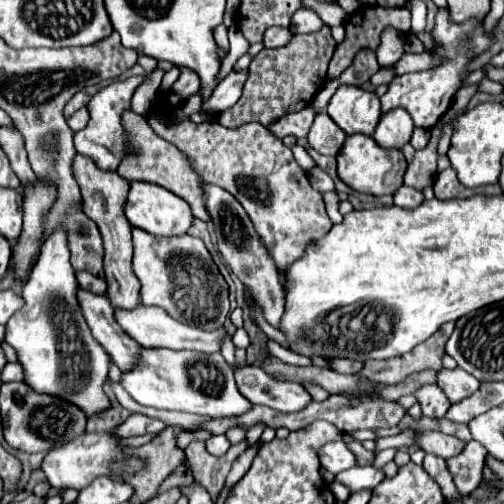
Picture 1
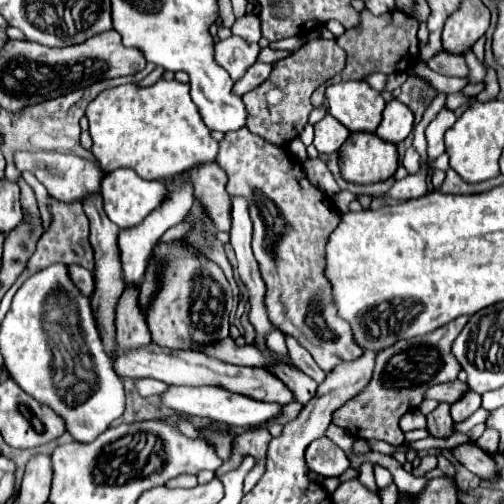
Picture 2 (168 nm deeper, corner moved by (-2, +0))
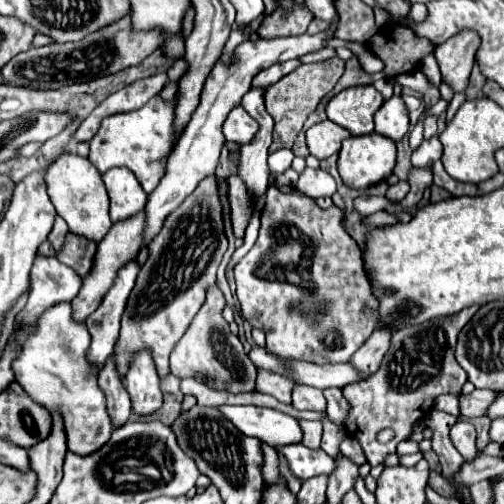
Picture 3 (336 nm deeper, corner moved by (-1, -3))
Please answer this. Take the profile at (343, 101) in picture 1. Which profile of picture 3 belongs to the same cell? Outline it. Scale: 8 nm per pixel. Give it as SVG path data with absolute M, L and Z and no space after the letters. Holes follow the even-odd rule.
M349 87L329 99L327 117L345 127L351 135L367 135L373 131L373 115L383 105L381 93L369 87Z

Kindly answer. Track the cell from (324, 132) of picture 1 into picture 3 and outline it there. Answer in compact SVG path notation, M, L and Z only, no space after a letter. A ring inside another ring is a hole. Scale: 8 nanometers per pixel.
M329 119L321 121L307 131L309 153L315 155L317 159L327 159L341 149L343 139L347 139L347 137L349 137L347 129L339 127L337 123L333 123Z

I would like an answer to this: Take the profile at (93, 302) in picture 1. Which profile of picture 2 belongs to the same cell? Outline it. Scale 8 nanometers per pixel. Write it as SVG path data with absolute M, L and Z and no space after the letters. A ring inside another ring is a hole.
M148 344L138 350L118 350L118 358L114 366L116 366L116 374L122 378L154 378L174 386L220 386L234 394L244 394L260 402L276 402L282 406L294 400L292 392L272 372L262 368L248 368L248 366L234 366L228 362L220 362L218 358L206 356L202 352L168 350L168 348L160 348L158 344Z

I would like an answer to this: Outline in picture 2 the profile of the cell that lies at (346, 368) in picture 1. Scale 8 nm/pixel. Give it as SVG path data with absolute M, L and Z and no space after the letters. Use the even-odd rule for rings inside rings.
M248 128L224 136L216 162L228 174L226 190L232 196L246 196L250 202L254 222L252 250L266 284L264 306L272 326L294 336L326 372L340 362L358 358L362 350L352 342L348 322L332 306L332 286L324 274L324 248L342 218L332 200L310 186L302 166L294 164L284 148L264 142Z

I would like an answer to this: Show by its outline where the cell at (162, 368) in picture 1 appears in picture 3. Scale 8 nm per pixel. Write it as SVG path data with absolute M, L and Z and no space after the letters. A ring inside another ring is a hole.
M219 405L223 417L227 417L245 435L257 437L271 447L283 447L301 441L301 427L291 415L255 405Z

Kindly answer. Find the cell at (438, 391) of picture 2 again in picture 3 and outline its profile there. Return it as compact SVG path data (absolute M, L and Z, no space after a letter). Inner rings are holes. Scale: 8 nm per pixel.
M475 389L469 395L459 395L459 411L463 417L471 419L471 417L481 417L485 415L487 407L493 403L493 399L499 393L489 391L489 389Z

